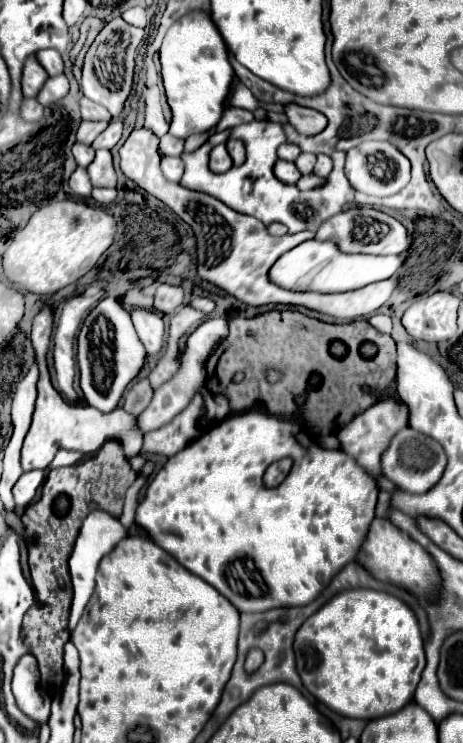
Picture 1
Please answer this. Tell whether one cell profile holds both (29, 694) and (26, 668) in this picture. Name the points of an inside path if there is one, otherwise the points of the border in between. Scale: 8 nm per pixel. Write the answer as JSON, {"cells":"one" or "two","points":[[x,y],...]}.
{"cells":"one","points":[[24,681]]}

